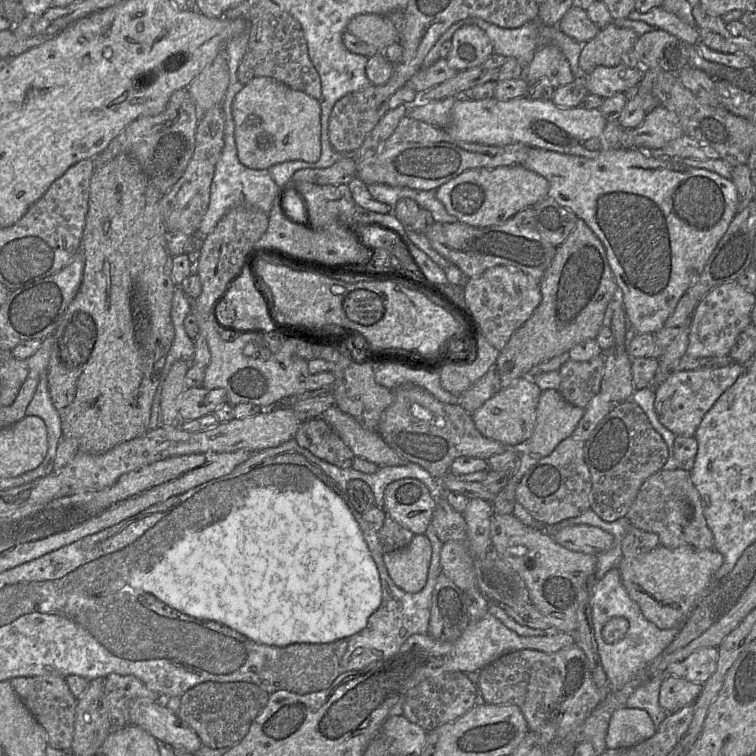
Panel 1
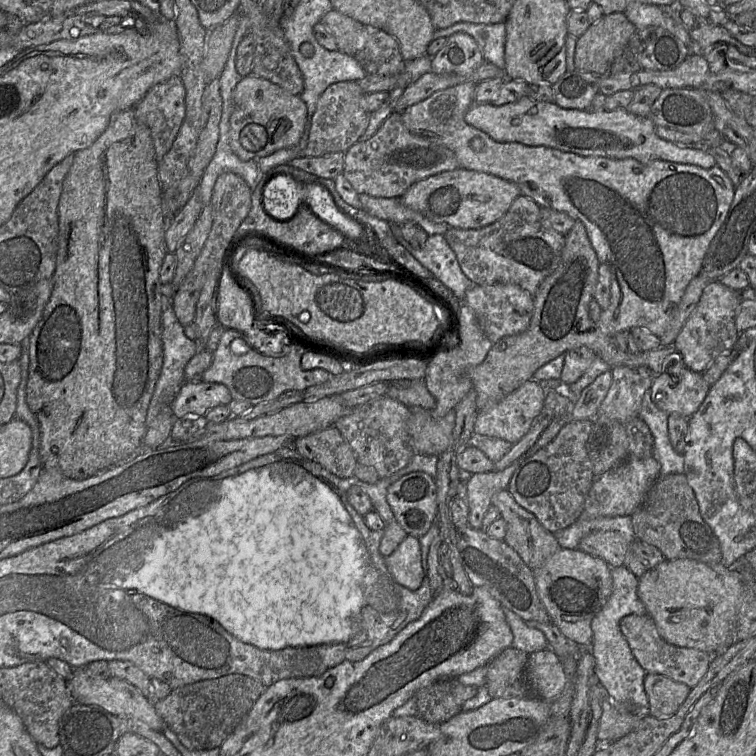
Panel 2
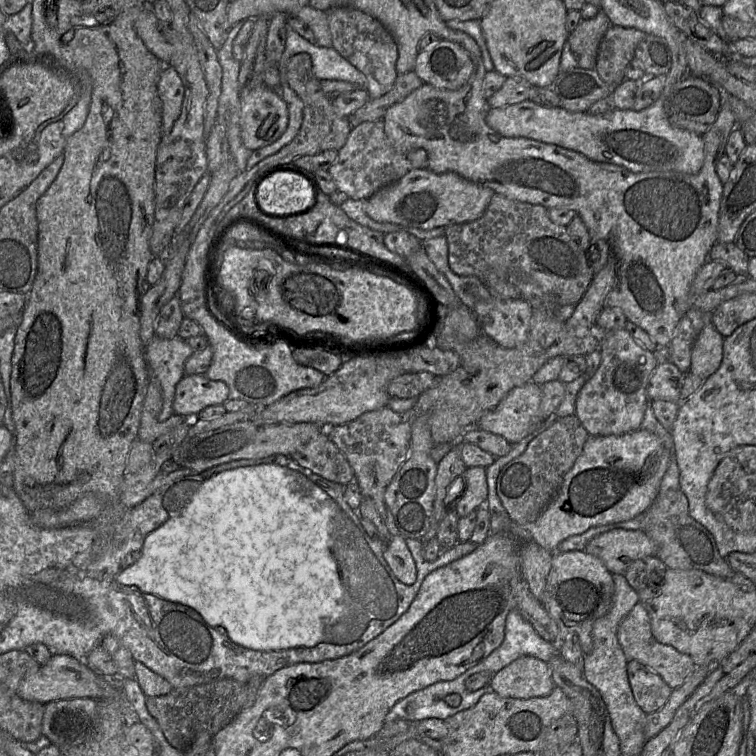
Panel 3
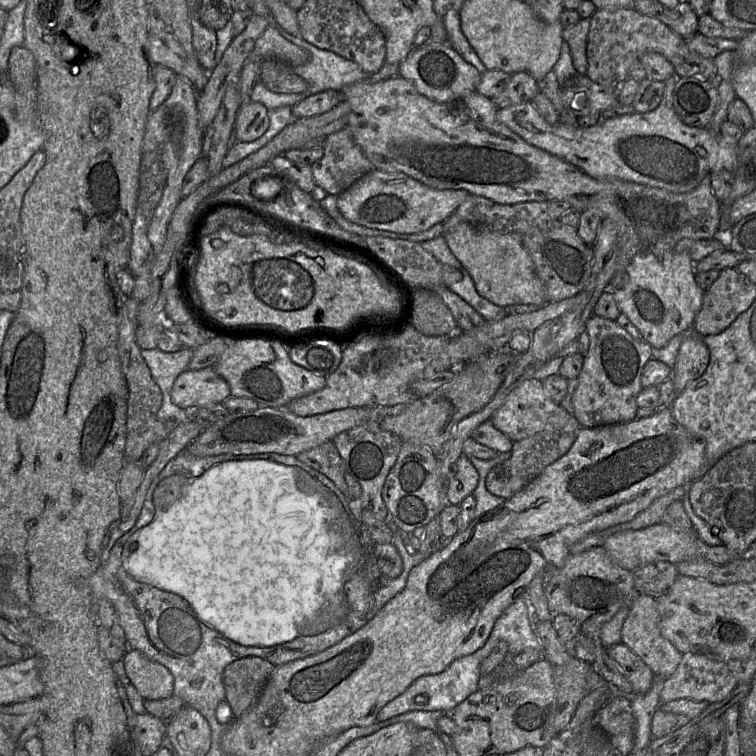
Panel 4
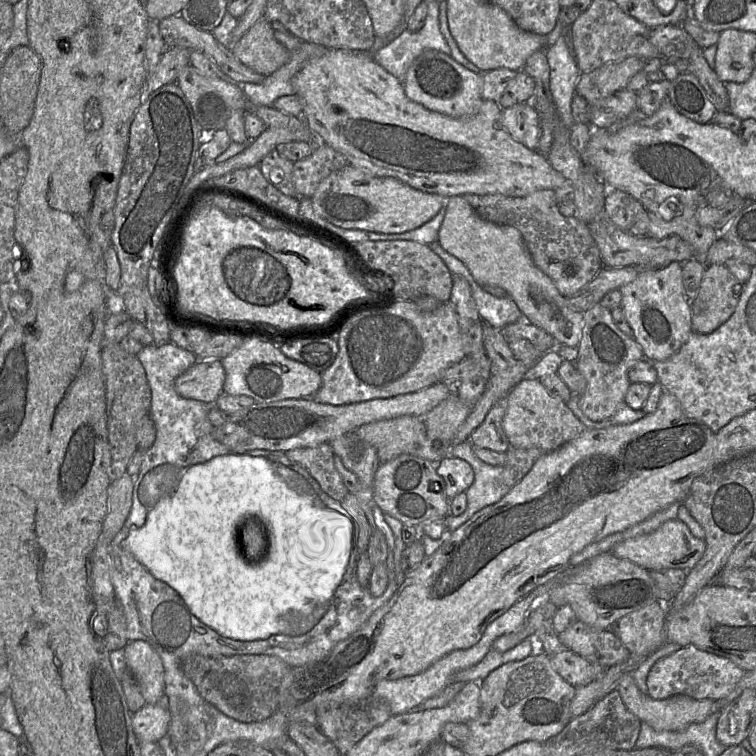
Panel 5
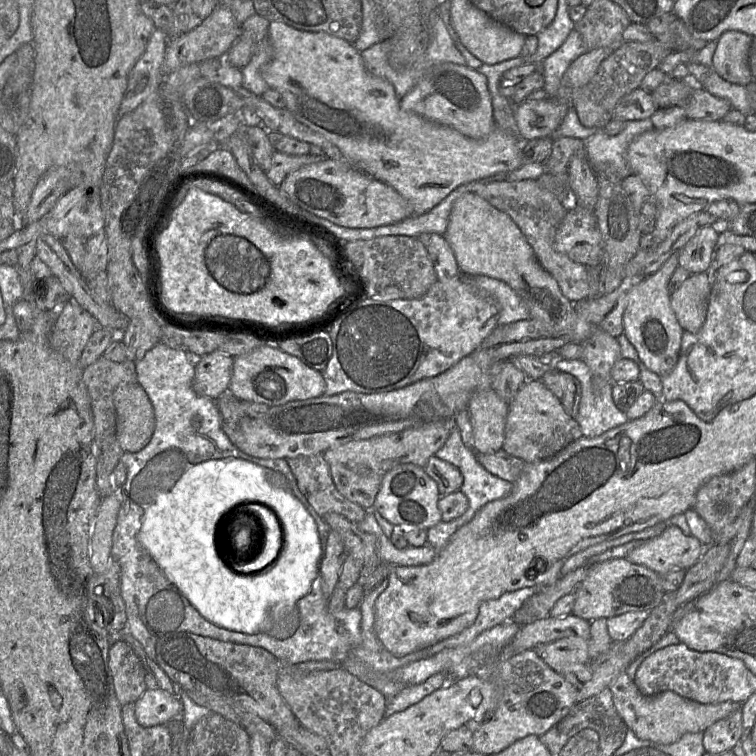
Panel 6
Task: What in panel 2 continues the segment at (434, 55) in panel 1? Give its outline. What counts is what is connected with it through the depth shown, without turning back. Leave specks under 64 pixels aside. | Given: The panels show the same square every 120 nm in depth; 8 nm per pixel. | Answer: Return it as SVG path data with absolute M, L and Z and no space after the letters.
M468 22L456 23L450 27L435 30L433 39L448 38L456 33L466 33L477 42L484 61L504 69L504 50L506 30L504 23L473 24Z

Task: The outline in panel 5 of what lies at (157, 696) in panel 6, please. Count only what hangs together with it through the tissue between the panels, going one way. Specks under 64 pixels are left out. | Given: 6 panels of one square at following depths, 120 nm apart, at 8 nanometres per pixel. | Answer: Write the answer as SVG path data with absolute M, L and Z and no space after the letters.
M146 704L133 713L132 727L139 742L159 742L168 733L169 709L161 704Z

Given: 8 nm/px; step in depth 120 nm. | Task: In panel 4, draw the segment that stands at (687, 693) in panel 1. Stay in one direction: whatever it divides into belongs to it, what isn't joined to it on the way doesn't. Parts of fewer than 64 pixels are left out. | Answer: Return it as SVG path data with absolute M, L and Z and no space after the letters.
M622 642L606 650L631 683L635 694L643 694L650 690L655 675L639 656Z

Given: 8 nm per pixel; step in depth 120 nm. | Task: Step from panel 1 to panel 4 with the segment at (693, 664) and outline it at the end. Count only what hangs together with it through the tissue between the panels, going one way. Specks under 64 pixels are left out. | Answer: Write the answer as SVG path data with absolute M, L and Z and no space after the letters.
M640 594L630 607L621 629L621 640L661 679L670 677L682 659L683 654L661 635L656 599L644 594Z

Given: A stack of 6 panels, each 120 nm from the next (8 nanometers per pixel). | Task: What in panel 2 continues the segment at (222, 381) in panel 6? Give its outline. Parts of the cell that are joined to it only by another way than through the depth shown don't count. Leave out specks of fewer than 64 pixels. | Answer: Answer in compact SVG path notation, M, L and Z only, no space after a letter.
M186 381L172 403L172 411L176 419L201 417L219 405L229 405L232 399L223 384Z

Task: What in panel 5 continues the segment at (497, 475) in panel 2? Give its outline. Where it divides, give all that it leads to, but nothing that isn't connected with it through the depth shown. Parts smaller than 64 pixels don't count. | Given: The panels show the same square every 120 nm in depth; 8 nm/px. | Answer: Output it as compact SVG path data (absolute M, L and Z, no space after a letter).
M450 455L436 463L436 471L445 482L445 494L449 500L465 492L474 480L471 465L465 460Z

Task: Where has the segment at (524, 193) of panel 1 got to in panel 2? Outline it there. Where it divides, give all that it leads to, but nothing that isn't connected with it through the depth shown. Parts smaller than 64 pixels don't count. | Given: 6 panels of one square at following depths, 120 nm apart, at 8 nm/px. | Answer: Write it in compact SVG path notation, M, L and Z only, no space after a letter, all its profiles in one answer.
M458 168L432 175L414 183L400 197L400 201L406 207L420 213L432 222L446 223L448 226L454 228L478 229L499 220L508 211L513 201L520 195L519 187L513 182L491 174Z

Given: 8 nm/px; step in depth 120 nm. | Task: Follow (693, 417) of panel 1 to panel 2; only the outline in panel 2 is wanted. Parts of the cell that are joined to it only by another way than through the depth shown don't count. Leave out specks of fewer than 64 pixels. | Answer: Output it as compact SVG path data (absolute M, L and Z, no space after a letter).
M681 360L653 379L650 392L660 410L688 419L699 409L710 386L703 373L688 369Z

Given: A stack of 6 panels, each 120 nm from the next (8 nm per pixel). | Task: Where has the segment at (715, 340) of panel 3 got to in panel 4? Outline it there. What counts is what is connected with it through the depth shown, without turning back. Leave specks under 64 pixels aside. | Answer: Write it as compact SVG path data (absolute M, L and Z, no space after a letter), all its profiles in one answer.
M693 330L682 334L685 334L684 340L670 378L674 383L675 396L705 372L710 360L709 349L703 336L697 335Z

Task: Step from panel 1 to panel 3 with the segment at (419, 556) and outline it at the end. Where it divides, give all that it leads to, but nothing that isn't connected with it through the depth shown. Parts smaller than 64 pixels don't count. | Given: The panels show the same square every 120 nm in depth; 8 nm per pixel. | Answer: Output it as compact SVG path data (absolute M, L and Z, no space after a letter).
M397 535L385 543L387 544L383 551L383 558L394 576L405 585L414 584L417 579L417 570L406 539Z

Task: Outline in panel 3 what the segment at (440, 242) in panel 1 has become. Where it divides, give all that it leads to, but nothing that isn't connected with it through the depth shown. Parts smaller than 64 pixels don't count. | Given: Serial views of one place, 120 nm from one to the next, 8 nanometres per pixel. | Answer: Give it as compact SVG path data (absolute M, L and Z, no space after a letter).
M495 193L484 214L477 220L445 227L448 241L448 262L460 276L476 276L490 288L498 282L509 282L533 309L543 304L576 305L588 289L594 272L587 253L570 237L566 226L555 224L548 209L536 204L518 202Z

